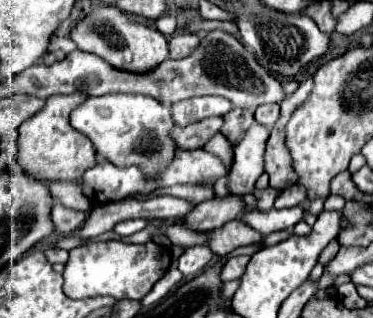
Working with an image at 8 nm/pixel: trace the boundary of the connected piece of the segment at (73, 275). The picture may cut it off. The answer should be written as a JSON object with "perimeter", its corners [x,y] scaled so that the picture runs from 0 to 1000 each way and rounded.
{"perimeter":[[[322,755],[241,761],[188,786],[188,811],[172,843],[172,918],[182,937],[247,937],[300,931],[311,943],[349,937],[375,943],[456,843],[456,786],[418,761],[332,767]]]}

